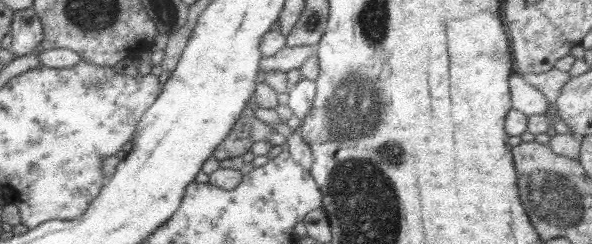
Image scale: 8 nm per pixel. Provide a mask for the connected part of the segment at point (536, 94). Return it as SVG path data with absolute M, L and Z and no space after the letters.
M513 72L509 76L509 87L512 101L511 108L519 110L526 116L544 115L548 110L549 103L544 93L526 82L523 75Z

